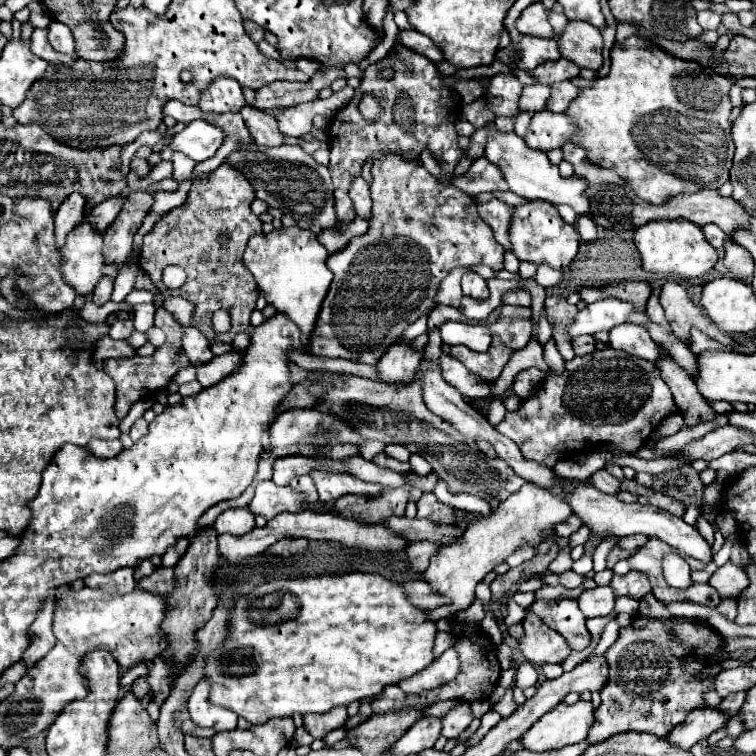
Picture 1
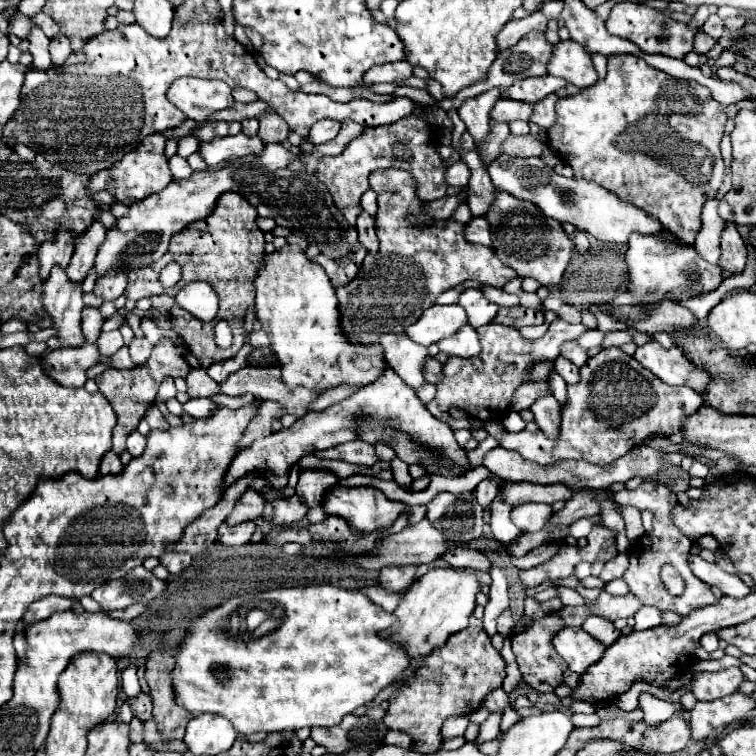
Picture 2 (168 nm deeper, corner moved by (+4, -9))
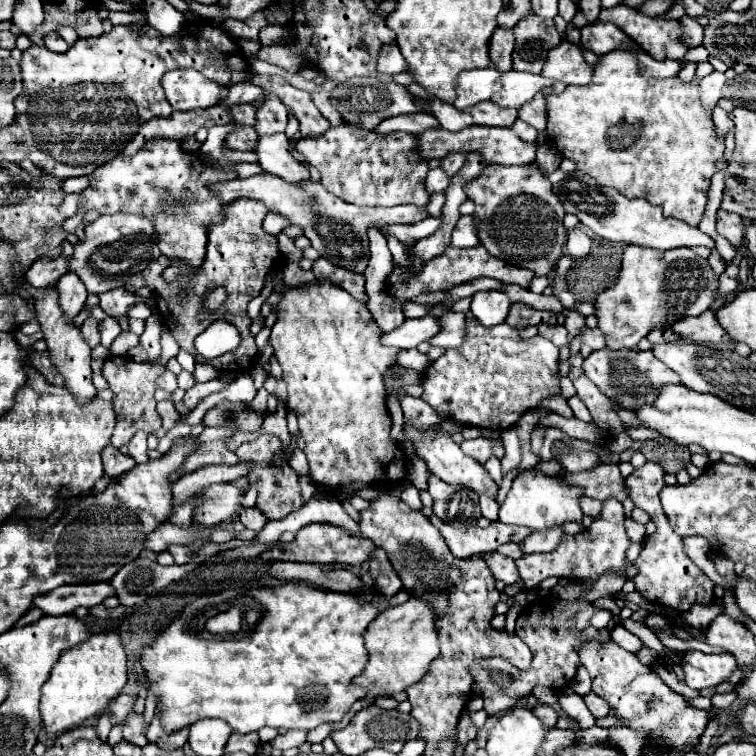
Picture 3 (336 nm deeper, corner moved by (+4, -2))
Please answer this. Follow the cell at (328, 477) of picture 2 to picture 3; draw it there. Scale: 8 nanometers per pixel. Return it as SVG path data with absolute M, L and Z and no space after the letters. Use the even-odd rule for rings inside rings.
M315 279L315 283L285 287L275 313L277 321L271 329L269 343L275 349L275 357L281 363L283 379L287 383L287 407L297 413L299 433L307 443L305 455L309 461L309 477L327 489L337 489L339 485L347 487L349 483L357 483L355 489L361 489L367 483L383 479L403 481L405 459L389 437L391 419L383 385L383 375L395 363L397 349L381 345L381 331L375 327L365 303L359 303L353 295L347 295L347 291L339 291L339 287L327 283L327 279Z

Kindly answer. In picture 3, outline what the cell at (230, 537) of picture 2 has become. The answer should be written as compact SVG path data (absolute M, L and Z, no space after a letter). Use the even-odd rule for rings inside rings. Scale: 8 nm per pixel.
M243 509L241 513L239 513L239 519L241 519L241 523L247 527L247 529L253 529L255 533L259 533L261 529L263 529L263 525L267 523L267 517L259 511L259 509Z

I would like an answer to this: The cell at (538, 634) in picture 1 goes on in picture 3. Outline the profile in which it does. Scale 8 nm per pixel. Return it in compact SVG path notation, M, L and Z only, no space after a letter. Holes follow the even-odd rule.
M555 595L551 597L539 597L531 605L525 607L525 611L517 617L517 629L515 635L529 645L533 653L531 667L527 671L519 671L511 665L503 665L503 671L511 675L511 683L507 689L499 689L490 676L484 676L487 665L476 663L471 671L475 681L481 685L485 691L485 711L489 715L503 713L509 707L513 707L521 697L529 695L533 687L543 685L549 689L561 689L565 687L577 671L579 657L575 651L575 645L579 639L609 639L609 631L615 625L615 619L611 617L611 611L607 609L597 609L589 601L579 599L579 601L563 601Z

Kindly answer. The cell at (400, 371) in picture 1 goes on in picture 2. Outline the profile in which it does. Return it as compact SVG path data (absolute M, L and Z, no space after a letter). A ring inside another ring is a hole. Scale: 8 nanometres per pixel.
M387 368L383 372L383 376L379 378L379 382L373 382L373 384L357 390L349 398L333 404L331 408L327 408L323 412L307 412L303 418L299 418L287 430L279 430L267 438L255 440L255 444L249 450L243 450L233 458L233 466L231 466L231 470L227 470L227 484L231 486L231 482L237 482L239 478L243 478L243 474L257 474L257 476L269 480L275 490L283 490L287 486L289 470L299 458L303 458L305 454L309 454L313 450L325 450L325 448L333 448L337 444L355 440L357 438L355 432L359 428L357 422L361 422L363 418L379 418L379 422L395 422L397 430L403 430L419 446L423 446L435 454L435 458L439 460L437 462L439 468L445 468L445 470L459 468L461 474L465 474L467 470L473 470L465 450L459 448L459 444L453 436L453 430L445 422L437 420L423 406L423 402L415 394L415 390L411 390L411 386L407 386L399 378L399 374L395 374L395 370ZM441 458L449 458L451 464L443 464Z

